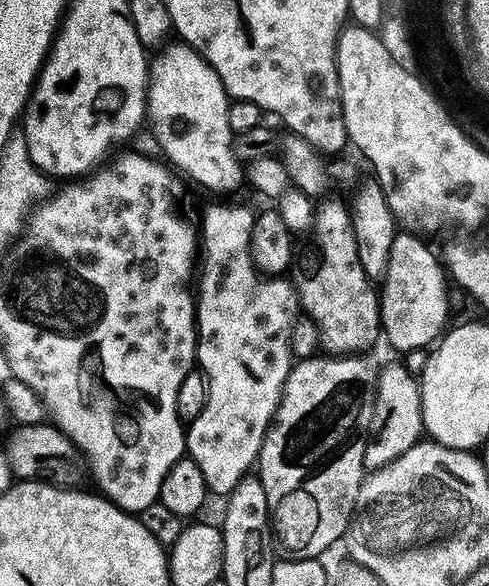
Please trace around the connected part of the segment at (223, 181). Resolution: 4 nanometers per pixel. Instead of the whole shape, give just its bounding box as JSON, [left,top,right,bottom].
[148,58,246,197]

